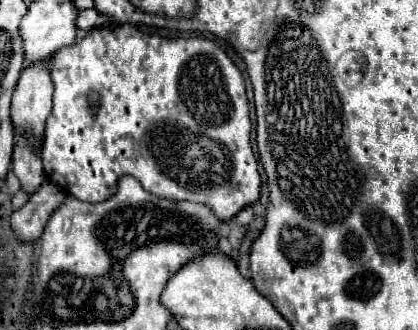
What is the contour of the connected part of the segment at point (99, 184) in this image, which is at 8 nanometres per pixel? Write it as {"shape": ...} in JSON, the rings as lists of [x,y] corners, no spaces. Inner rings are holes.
{"shape":[[[121,23],[115,29],[91,29],[79,43],[61,47],[53,53],[53,111],[47,117],[45,125],[45,141],[41,145],[41,157],[43,157],[43,169],[45,175],[55,181],[59,187],[63,187],[73,197],[87,201],[87,203],[99,203],[103,199],[109,199],[109,195],[115,193],[117,179],[121,175],[133,175],[141,181],[143,189],[163,195],[167,199],[175,201],[193,201],[193,203],[207,203],[219,219],[229,221],[235,213],[239,213],[243,207],[255,203],[261,193],[261,175],[259,175],[259,163],[251,147],[251,119],[249,119],[249,101],[245,93],[245,79],[239,71],[239,67],[233,63],[233,59],[215,43],[205,37],[181,37],[181,39],[163,39],[161,35],[143,33],[133,23]],[[93,93],[99,95],[99,103],[93,103]]]}

